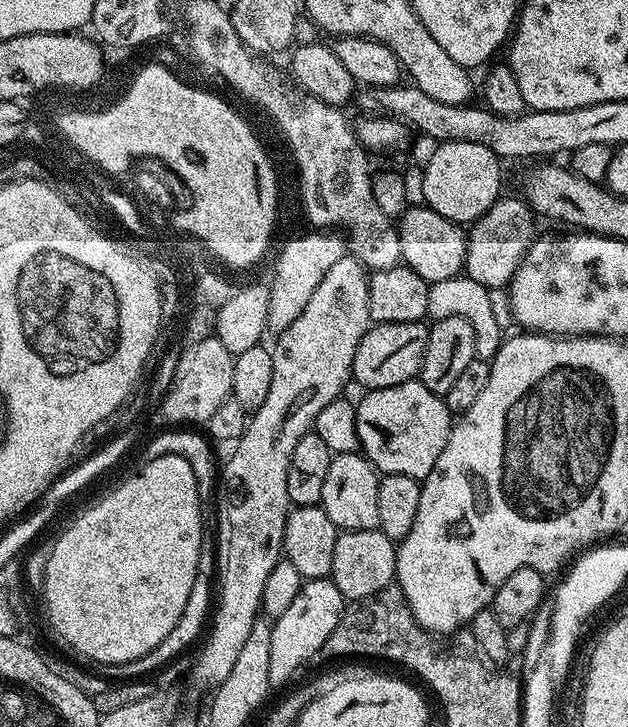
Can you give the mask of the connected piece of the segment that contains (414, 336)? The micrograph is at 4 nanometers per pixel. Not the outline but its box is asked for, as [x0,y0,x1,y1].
[352,320,428,389]

